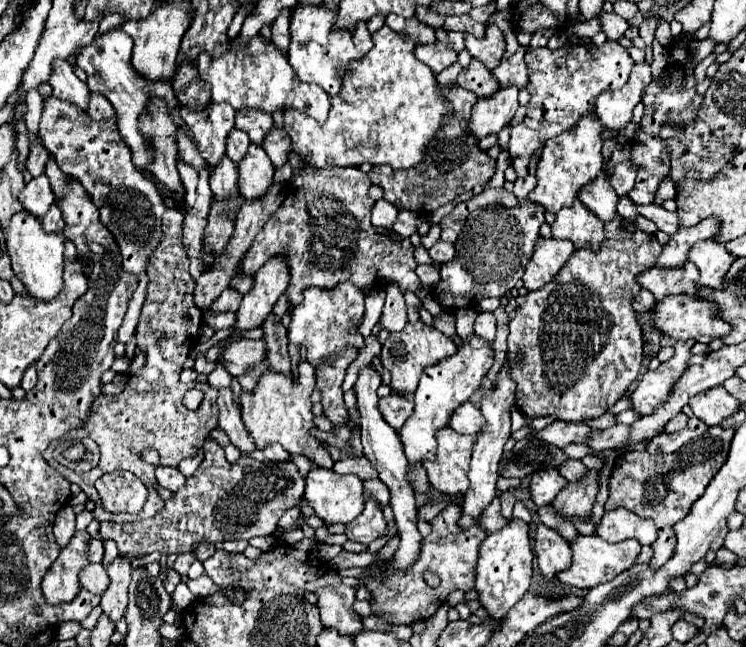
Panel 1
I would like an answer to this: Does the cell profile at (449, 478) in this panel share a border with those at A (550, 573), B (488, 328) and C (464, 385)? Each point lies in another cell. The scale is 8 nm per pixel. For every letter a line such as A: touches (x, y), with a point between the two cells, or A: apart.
A: apart
B: apart
C: touches (437, 445)

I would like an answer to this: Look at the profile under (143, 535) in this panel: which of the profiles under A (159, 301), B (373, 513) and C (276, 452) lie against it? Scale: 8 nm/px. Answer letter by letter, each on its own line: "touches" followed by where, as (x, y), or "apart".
A: touches (155, 513)
B: apart
C: touches (269, 461)

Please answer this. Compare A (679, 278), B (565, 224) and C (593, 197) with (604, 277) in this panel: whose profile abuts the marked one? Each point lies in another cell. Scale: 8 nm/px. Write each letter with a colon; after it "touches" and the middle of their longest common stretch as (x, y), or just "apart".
A: touches (642, 272)
B: touches (591, 247)
C: touches (610, 221)

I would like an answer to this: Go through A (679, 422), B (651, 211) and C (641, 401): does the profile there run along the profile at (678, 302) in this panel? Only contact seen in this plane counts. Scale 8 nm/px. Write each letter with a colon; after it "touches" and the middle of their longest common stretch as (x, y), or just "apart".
A: apart
B: apart
C: touches (687, 338)

